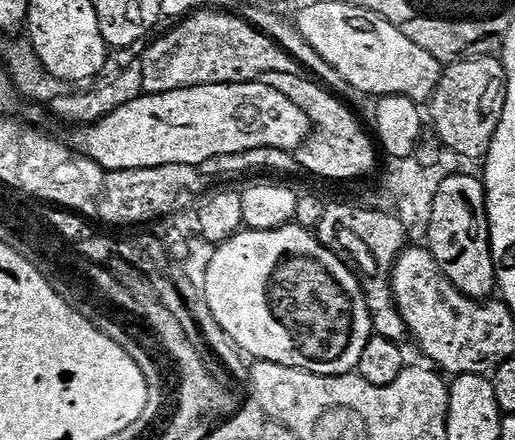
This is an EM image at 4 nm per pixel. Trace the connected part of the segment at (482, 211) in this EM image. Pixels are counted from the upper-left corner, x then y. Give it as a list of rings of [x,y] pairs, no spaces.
[[[473,175],[448,176],[441,184],[439,194],[435,194],[435,207],[431,210],[427,247],[442,268],[442,274],[463,295],[488,301],[498,291],[492,234],[489,232],[489,193],[484,179]]]

